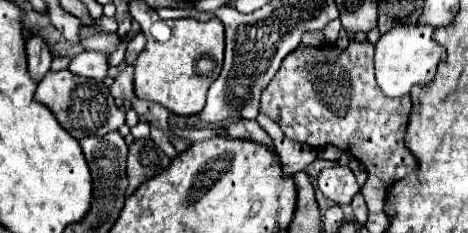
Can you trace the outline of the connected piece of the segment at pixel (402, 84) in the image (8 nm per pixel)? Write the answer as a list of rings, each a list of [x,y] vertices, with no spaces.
[[[397,25],[381,35],[375,45],[375,77],[387,97],[403,97],[413,85],[425,85],[435,77],[439,61],[445,51],[433,41],[433,29],[429,25]]]

